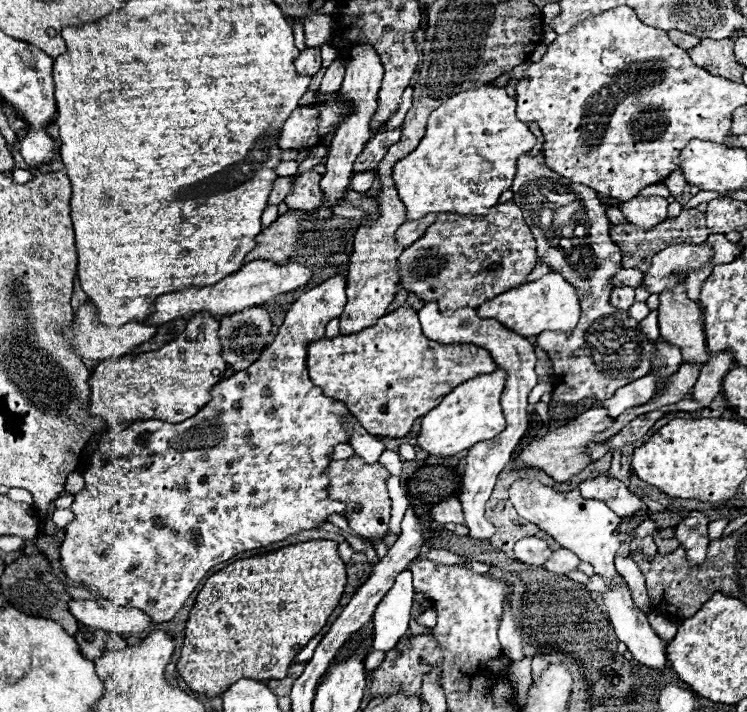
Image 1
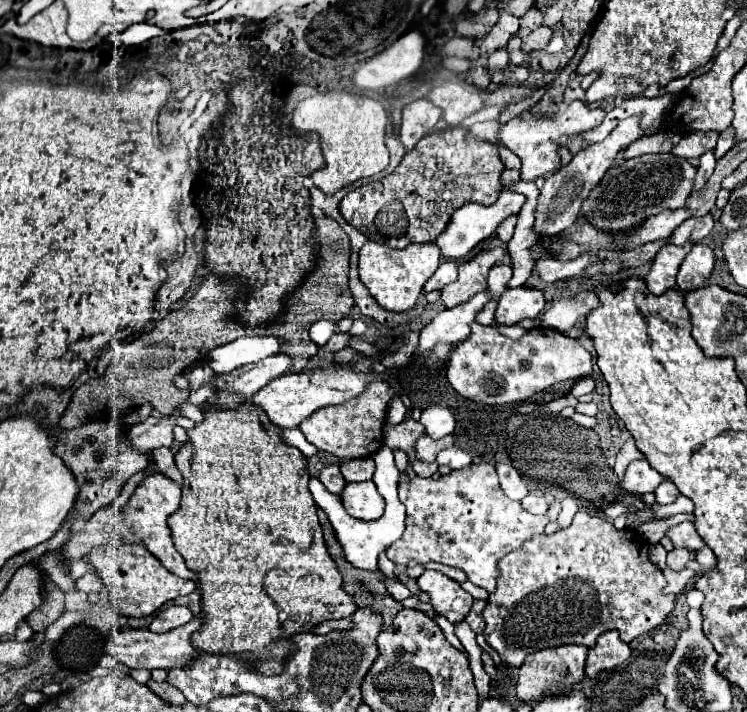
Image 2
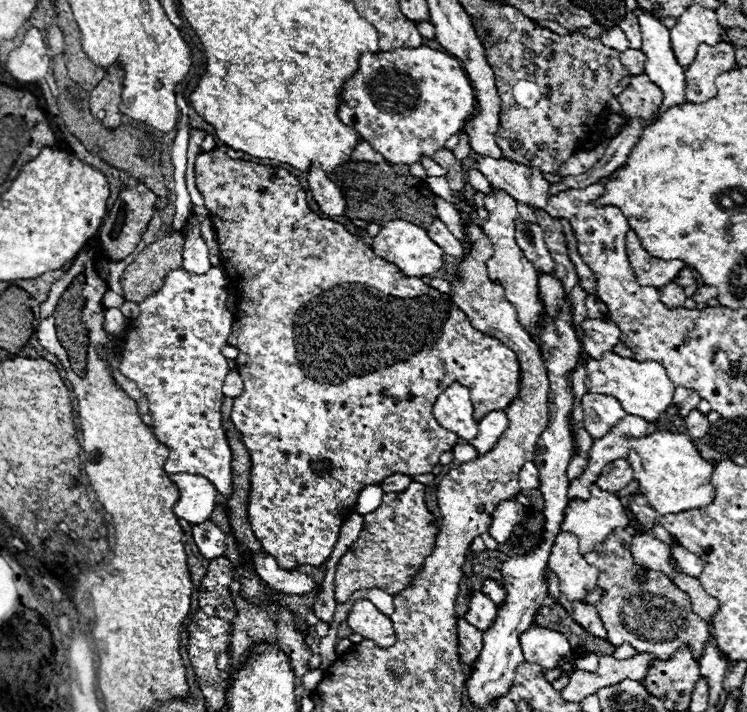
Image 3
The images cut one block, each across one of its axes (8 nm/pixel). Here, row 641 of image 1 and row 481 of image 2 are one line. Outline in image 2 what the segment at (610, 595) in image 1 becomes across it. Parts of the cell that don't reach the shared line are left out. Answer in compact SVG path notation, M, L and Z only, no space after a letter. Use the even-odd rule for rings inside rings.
M636 460L628 466L624 478L620 480L620 488L632 494L646 494L646 492L654 492L656 486L664 480L664 476L656 470L652 470L652 466L648 464L648 460Z

